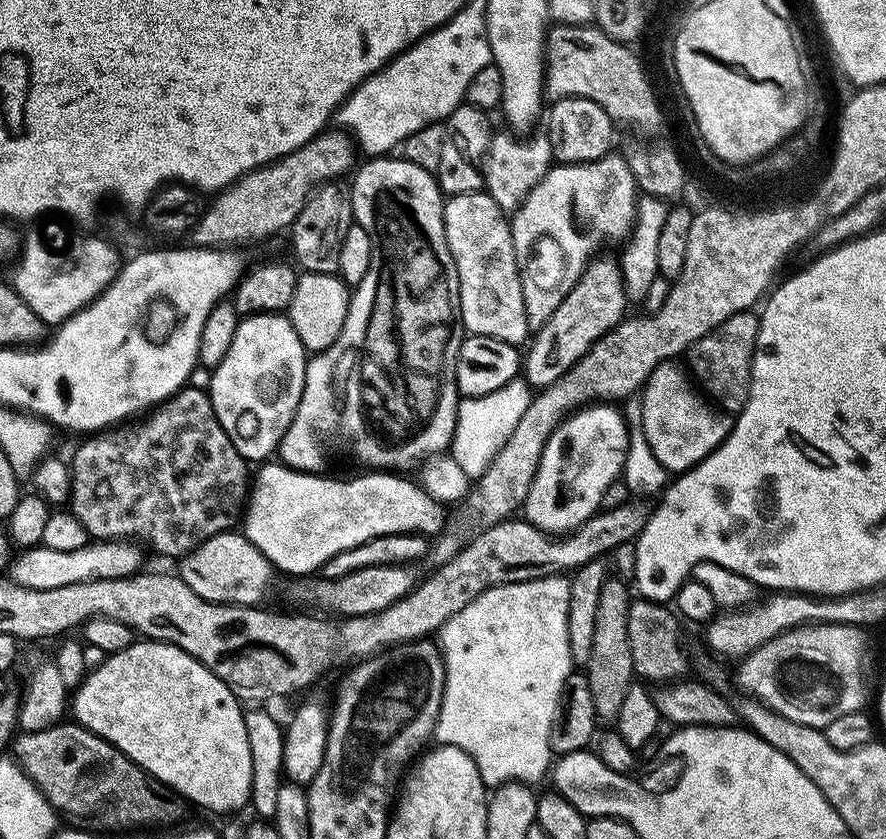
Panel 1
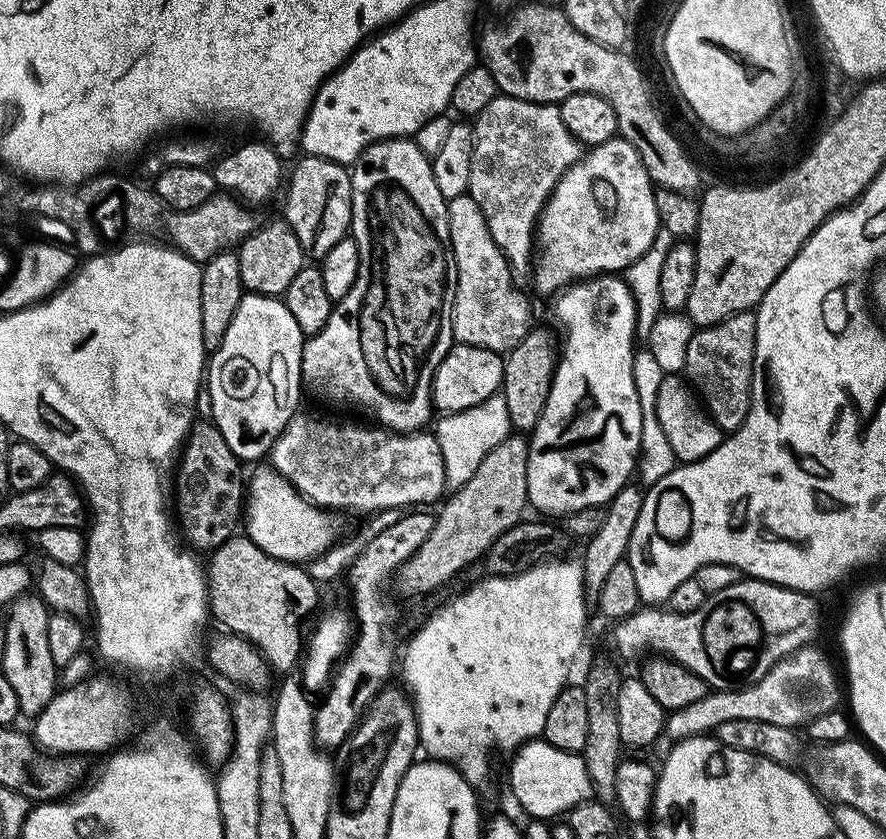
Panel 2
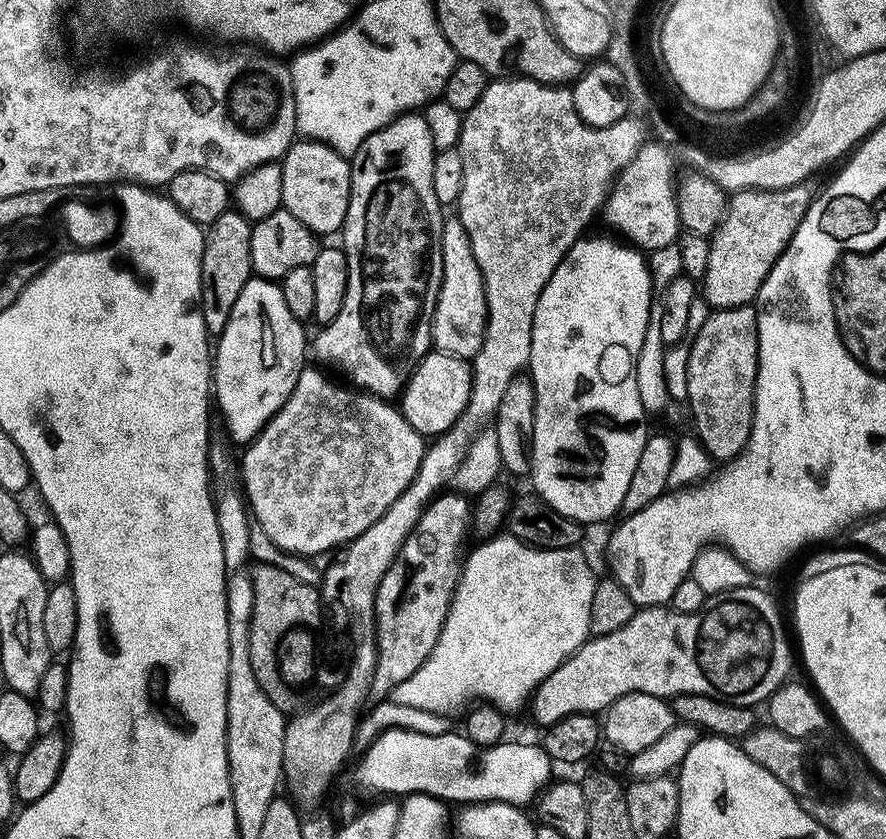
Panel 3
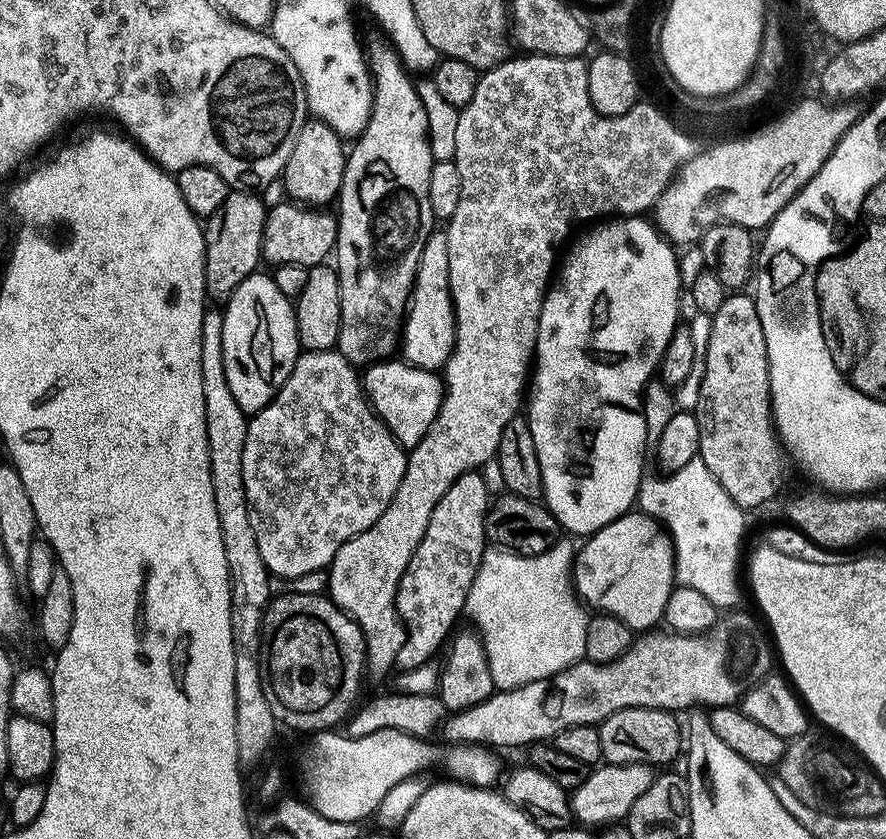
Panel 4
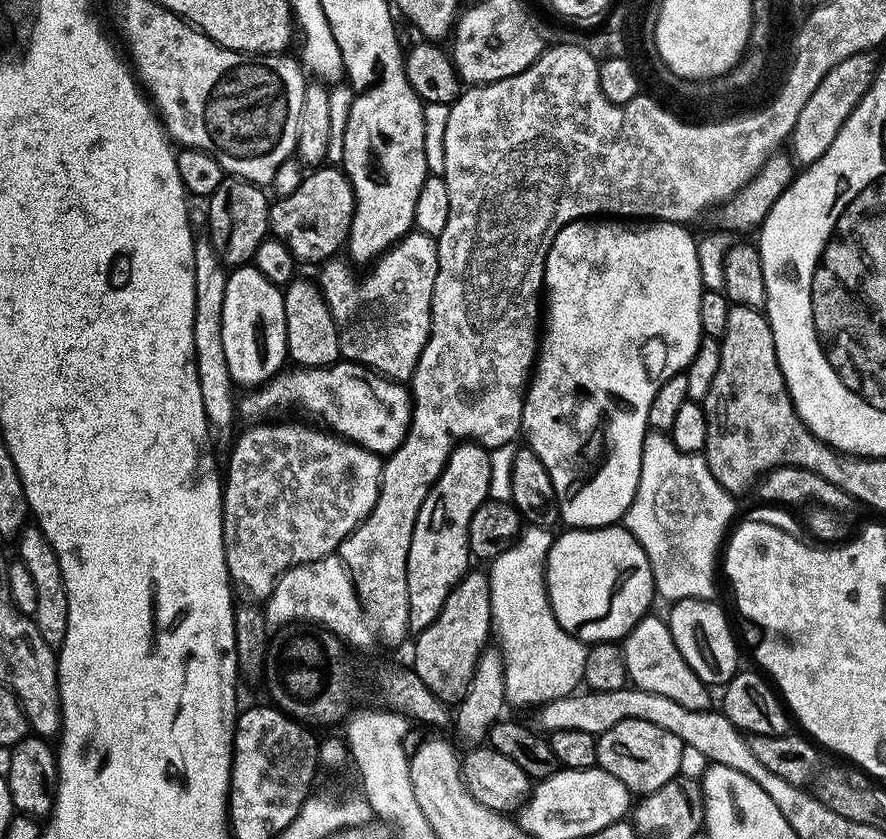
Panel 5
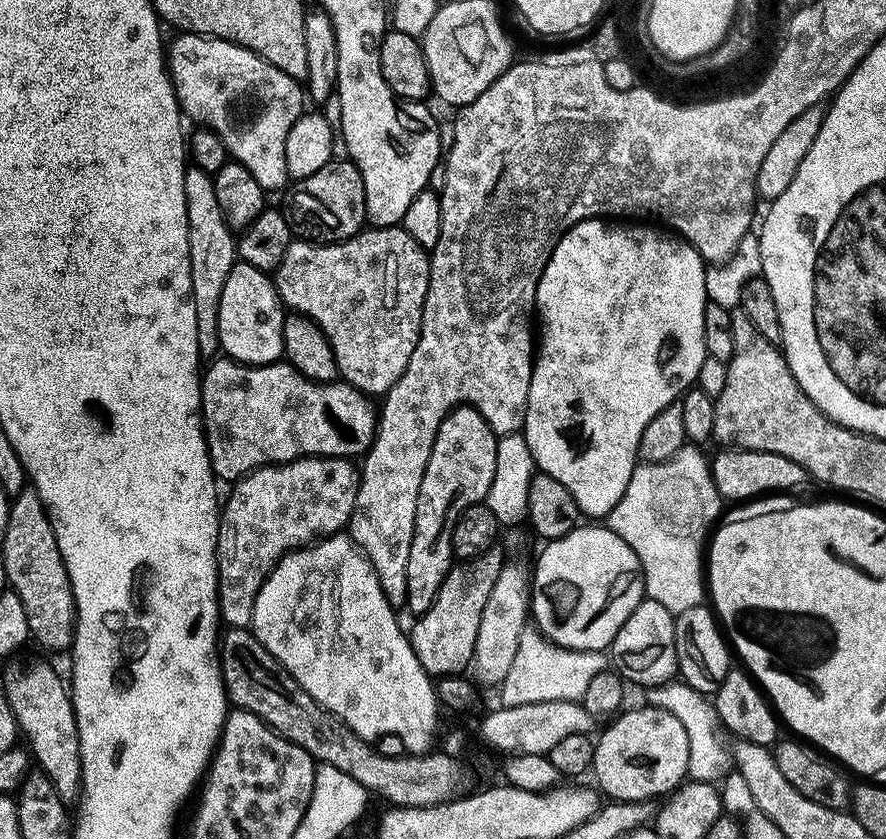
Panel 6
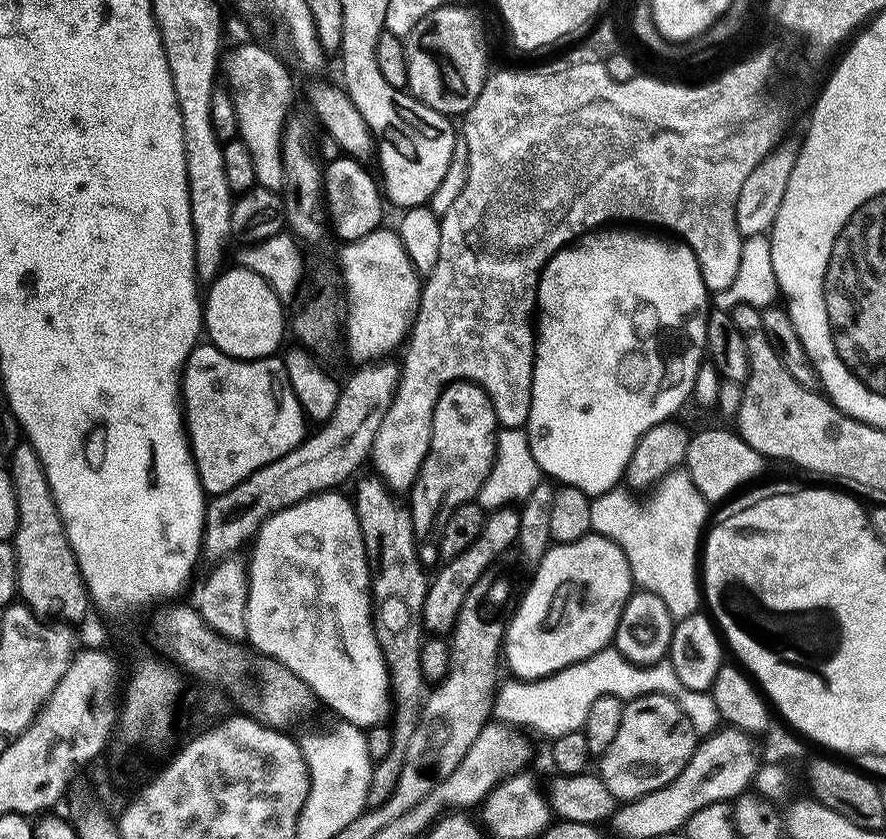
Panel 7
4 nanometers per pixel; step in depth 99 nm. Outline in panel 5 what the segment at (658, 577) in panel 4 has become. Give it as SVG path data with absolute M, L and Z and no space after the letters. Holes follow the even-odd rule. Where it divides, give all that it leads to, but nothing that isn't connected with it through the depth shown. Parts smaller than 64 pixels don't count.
M624 526L565 533L555 537L548 555L548 597L554 618L585 646L623 642L658 600L646 550Z

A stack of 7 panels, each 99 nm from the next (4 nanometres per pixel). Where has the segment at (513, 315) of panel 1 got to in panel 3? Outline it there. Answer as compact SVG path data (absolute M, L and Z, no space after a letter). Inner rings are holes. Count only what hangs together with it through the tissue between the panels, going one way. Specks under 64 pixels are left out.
M449 219L445 223L442 237L442 283L434 323L435 347L446 356L456 356L459 360L469 362L475 361L484 348L488 334L489 307L490 292L476 261L476 255L472 252L468 232L459 219Z

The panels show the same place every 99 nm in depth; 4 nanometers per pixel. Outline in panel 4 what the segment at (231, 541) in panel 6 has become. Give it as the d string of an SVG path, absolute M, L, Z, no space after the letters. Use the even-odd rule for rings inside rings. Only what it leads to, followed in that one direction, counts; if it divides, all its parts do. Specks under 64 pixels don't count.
M338 350L305 351L294 366L286 386L282 386L282 390L270 402L270 406L266 406L249 419L246 454L242 454L242 478L246 482L250 522L254 528L254 538L258 540L258 554L262 554L262 562L266 562L269 573L273 577L281 576L284 580L300 580L303 576L312 576L315 572L322 571L323 568L324 571L331 569L338 550L342 550L346 542L358 538L358 534L370 530L370 526L374 526L374 522L378 522L378 518L386 514L390 502L398 494L398 486L402 486L402 478L406 478L408 458L409 453L393 438L391 430L381 422L372 405L368 403L357 365L350 363Z

